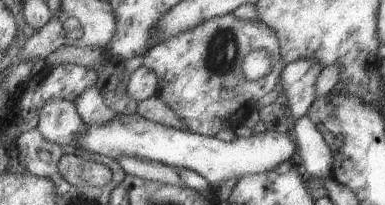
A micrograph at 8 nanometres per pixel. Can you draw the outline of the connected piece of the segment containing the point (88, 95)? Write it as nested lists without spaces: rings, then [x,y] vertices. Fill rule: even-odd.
[[[95,85],[83,89],[83,93],[79,93],[73,103],[84,125],[103,125],[117,117],[113,109],[104,105],[104,99]]]

